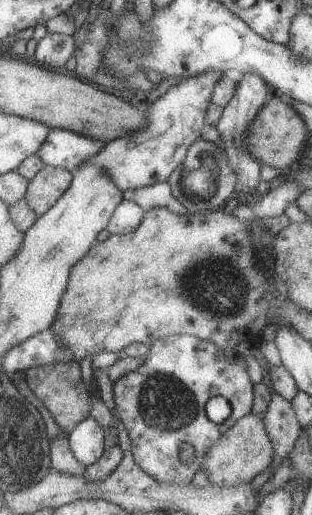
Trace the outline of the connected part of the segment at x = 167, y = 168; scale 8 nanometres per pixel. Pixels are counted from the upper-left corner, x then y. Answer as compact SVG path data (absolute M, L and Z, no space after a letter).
M206 71L182 79L164 94L152 94L144 103L147 113L146 127L138 132L134 131L131 136L106 142L102 149L81 165L98 167L121 192L166 182L174 168L182 163L190 144L200 138L205 130L204 114L211 102L212 89L222 76L224 74L220 71Z

